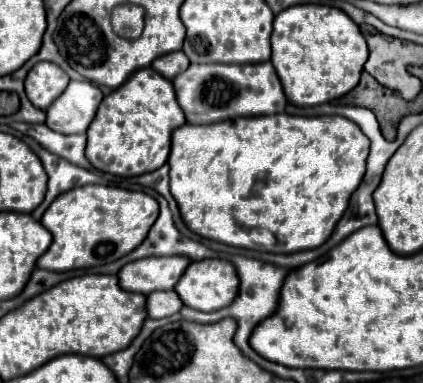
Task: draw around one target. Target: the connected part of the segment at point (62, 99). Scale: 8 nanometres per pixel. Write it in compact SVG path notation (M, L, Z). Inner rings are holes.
M70 81L68 89L48 107L46 123L58 133L86 133L102 97L96 85L88 81Z

